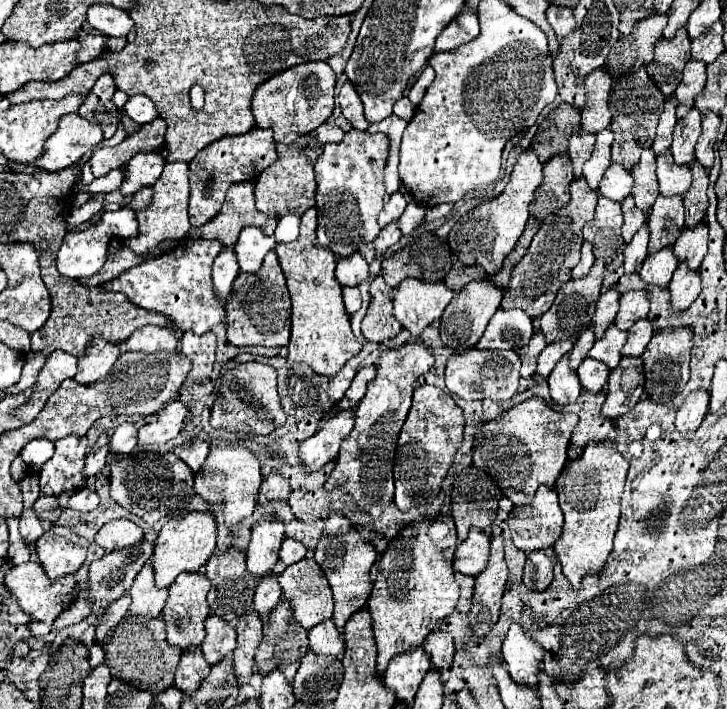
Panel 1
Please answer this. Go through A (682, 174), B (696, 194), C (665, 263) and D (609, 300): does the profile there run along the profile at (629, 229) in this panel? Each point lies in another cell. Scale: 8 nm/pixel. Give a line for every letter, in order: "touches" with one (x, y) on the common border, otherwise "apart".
A: apart
B: apart
C: apart
D: apart

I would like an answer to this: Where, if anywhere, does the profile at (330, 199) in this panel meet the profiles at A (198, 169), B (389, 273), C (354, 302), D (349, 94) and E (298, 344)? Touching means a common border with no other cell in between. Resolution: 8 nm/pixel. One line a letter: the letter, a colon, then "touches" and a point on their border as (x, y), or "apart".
A: apart
B: apart
C: apart
D: touches (359, 129)
E: touches (317, 238)

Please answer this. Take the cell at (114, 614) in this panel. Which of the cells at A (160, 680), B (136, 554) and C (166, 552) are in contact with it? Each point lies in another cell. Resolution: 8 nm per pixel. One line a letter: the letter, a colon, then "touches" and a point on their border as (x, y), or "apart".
A: touches (112, 629)
B: touches (113, 601)
C: apart

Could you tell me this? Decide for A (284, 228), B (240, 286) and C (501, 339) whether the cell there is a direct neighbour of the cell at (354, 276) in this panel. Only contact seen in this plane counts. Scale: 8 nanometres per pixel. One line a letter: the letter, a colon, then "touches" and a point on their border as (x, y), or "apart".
A: apart
B: apart
C: apart

